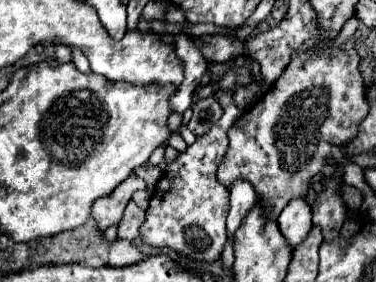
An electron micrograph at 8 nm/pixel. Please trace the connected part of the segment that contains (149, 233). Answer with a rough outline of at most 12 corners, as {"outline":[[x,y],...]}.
{"outline":[[241,114],[221,120],[169,164],[141,226],[145,244],[213,264],[229,238],[217,182]]}

